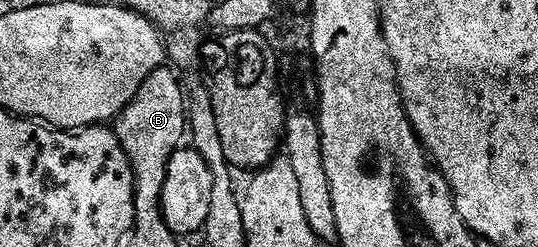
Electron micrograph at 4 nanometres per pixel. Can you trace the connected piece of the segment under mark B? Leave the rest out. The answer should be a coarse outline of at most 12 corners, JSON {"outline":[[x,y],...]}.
{"outline":[[148,77],[115,130],[135,173],[135,217],[163,218],[188,106]]}

